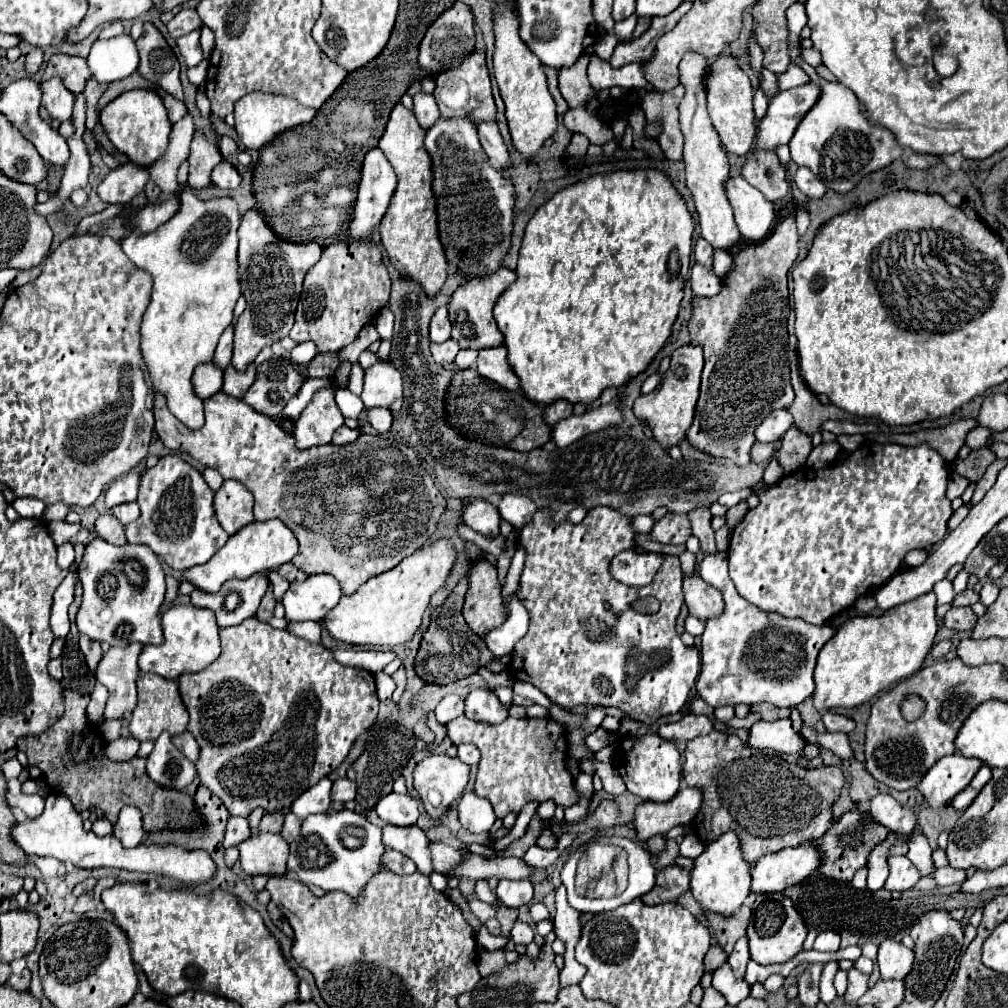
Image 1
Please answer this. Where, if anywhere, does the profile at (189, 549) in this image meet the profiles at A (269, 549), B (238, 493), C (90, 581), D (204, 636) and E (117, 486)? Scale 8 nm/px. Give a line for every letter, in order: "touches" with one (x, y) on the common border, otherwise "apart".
A: touches (209, 558)
B: touches (217, 518)
C: touches (150, 550)
D: apart
E: touches (138, 487)

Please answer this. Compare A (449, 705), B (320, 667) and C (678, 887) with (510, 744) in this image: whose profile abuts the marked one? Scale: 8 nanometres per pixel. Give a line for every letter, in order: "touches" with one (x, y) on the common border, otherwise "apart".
A: touches (455, 718)
B: apart
C: apart

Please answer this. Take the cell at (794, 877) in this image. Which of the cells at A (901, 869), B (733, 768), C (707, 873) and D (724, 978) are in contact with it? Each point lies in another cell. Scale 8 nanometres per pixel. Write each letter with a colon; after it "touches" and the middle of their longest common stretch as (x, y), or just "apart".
A: apart
B: touches (781, 849)
C: touches (751, 881)
D: apart

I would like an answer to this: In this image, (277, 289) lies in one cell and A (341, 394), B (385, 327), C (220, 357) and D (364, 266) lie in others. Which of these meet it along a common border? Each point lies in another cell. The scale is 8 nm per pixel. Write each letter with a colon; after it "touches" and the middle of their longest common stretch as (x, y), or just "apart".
A: apart
B: apart
C: touches (232, 346)
D: touches (302, 289)

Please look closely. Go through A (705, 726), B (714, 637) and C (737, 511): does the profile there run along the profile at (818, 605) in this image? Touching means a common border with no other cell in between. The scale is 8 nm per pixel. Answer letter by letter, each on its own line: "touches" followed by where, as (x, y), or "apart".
A: apart
B: touches (760, 607)
C: touches (742, 517)

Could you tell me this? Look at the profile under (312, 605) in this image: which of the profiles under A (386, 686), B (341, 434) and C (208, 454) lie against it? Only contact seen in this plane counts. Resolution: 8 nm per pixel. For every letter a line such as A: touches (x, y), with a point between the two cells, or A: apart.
A: apart
B: apart
C: touches (332, 576)

